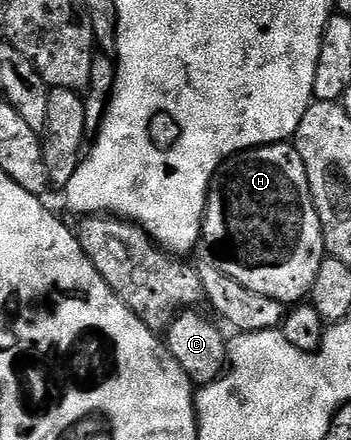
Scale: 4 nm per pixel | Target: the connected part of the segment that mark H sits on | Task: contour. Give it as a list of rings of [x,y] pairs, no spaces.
[[[289,141],[268,143],[262,147],[252,147],[249,151],[241,151],[238,155],[226,159],[217,170],[217,176],[213,178],[213,183],[209,187],[209,200],[205,206],[205,220],[201,226],[201,234],[204,246],[209,246],[209,255],[213,258],[210,260],[215,261],[215,266],[223,273],[227,273],[227,277],[235,277],[235,281],[239,281],[239,285],[243,285],[246,289],[251,289],[251,293],[263,293],[263,297],[275,297],[275,301],[286,305],[300,304],[315,285],[315,277],[319,274],[319,265],[327,257],[327,252],[319,213],[313,204],[311,189],[307,181],[307,169],[303,165],[303,157],[299,157],[296,146]]]

